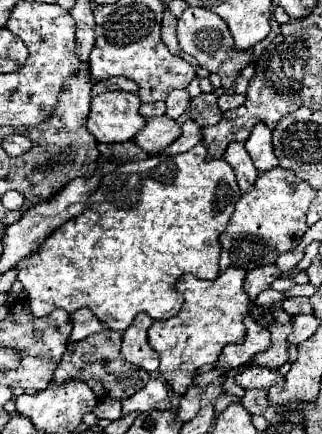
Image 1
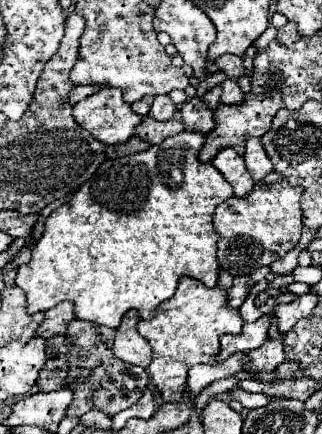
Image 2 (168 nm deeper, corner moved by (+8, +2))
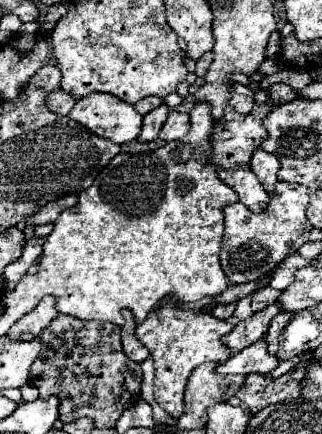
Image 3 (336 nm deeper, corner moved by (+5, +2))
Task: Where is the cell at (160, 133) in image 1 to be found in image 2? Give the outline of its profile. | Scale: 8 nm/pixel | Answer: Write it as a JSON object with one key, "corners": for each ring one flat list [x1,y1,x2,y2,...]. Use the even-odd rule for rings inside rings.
{"corners":[[142,116,140,126,136,126,136,136,140,136,148,144,160,144,164,138,176,136,184,130,184,124,178,120,166,120,158,122,152,116]]}

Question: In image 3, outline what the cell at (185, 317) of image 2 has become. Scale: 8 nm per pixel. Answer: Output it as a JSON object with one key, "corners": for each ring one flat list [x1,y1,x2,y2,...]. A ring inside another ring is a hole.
{"corners":[[165,300,165,304,139,324,135,332,155,362,155,400,173,418,179,418,185,410,183,394,189,374,203,362,225,362,231,356,231,350,221,342,221,338,231,332,231,324,199,310,181,310,173,300]]}

